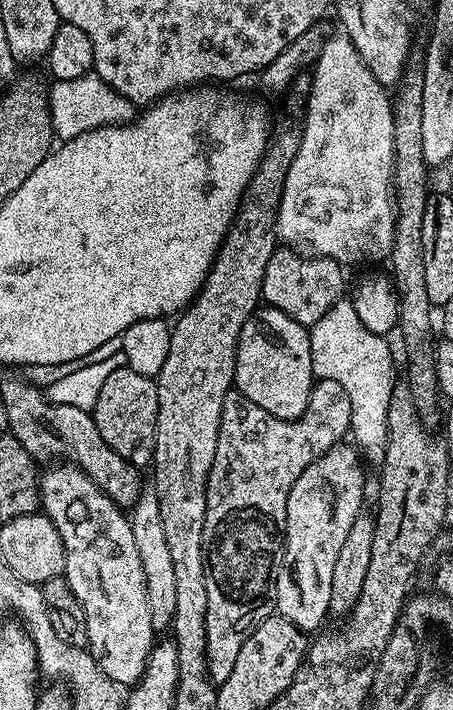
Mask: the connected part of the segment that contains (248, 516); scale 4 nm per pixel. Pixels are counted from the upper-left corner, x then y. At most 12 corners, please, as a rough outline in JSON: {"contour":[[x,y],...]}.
{"contour":[[320,378],[296,420],[222,402],[206,486],[208,676],[276,606],[286,498],[352,426]]}

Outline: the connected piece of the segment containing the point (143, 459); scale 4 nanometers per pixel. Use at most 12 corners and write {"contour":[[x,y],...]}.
{"contour":[[114,370],[91,414],[138,470],[151,465],[158,418],[153,377]]}

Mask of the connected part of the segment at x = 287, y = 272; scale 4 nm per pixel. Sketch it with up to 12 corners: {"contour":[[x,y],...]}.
{"contour":[[280,246],[267,307],[311,326],[345,295],[336,260]]}

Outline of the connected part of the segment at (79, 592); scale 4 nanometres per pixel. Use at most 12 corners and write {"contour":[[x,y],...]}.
{"contour":[[75,466],[39,477],[86,647],[114,683],[152,653],[132,521]]}

